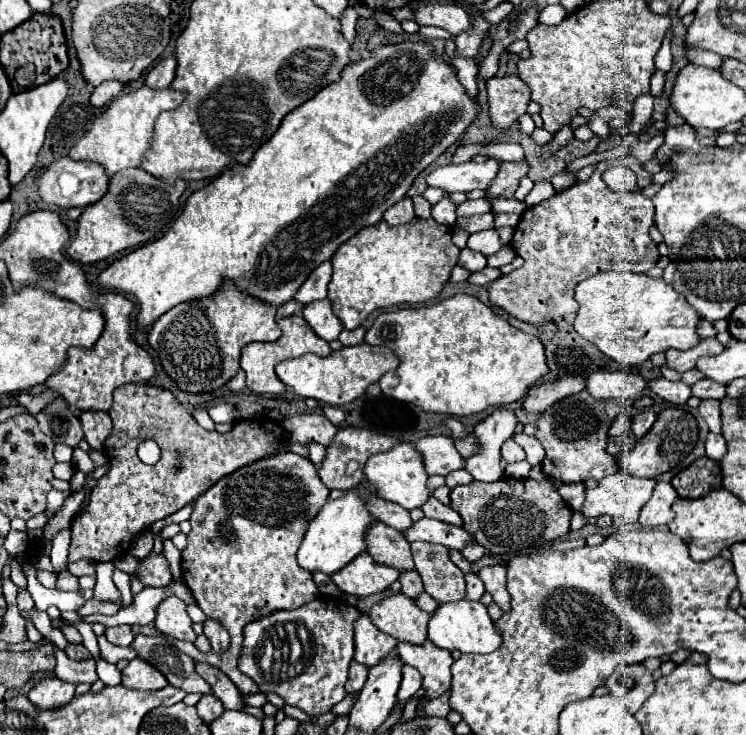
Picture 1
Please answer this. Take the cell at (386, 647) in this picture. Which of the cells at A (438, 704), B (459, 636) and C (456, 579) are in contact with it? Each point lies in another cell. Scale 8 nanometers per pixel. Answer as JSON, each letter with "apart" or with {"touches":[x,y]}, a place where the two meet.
{"A":"apart","B":"apart","C":"apart"}

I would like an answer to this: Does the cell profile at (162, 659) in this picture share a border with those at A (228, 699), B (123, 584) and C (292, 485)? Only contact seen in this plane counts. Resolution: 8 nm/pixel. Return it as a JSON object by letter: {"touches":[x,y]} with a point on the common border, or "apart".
{"A":{"touches":[203,678]},"B":"apart","C":{"touches":[170,642]}}

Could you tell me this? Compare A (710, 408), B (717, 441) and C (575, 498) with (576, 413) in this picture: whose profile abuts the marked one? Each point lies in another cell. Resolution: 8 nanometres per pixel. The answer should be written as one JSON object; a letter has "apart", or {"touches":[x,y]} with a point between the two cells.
{"A":"apart","B":"apart","C":{"touches":[573,483]}}

